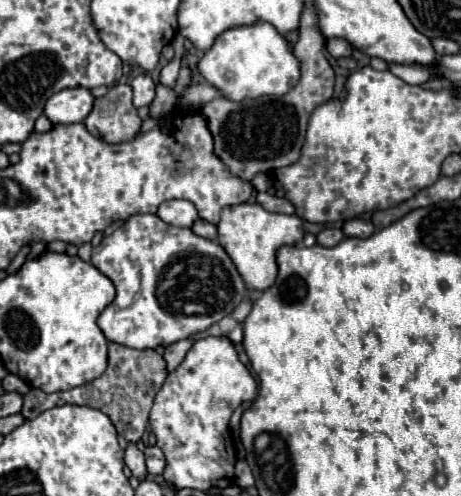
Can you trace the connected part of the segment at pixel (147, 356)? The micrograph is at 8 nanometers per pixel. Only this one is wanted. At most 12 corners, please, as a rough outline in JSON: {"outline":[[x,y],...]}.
{"outline":[[111,342],[109,366],[89,384],[23,398],[21,416],[63,404],[111,418],[125,440],[145,432],[167,362]]}

